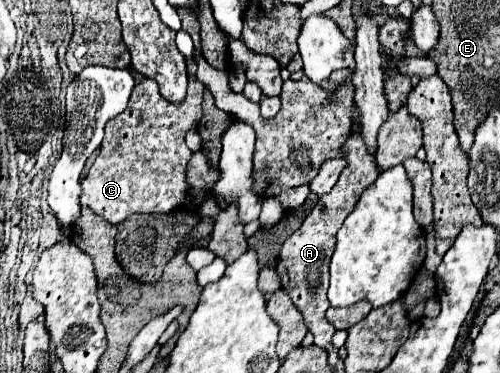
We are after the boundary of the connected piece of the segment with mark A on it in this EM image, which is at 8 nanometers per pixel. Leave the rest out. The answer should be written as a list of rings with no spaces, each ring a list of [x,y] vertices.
[[[353,105],[351,121],[353,121],[351,135],[347,137],[345,145],[341,147],[341,151],[345,153],[343,159],[347,161],[347,167],[343,169],[337,185],[327,195],[319,197],[319,203],[305,217],[303,225],[291,237],[285,239],[285,243],[281,247],[279,261],[277,261],[277,271],[281,275],[283,289],[287,291],[287,295],[295,303],[295,307],[301,311],[307,329],[315,335],[315,343],[323,343],[323,347],[327,351],[331,349],[329,347],[329,335],[335,333],[335,327],[331,323],[327,323],[327,319],[325,319],[325,311],[329,309],[327,287],[329,287],[330,279],[329,264],[333,249],[335,249],[335,241],[337,241],[335,235],[337,235],[339,227],[343,225],[345,217],[357,205],[361,191],[369,183],[373,183],[381,173],[381,169],[375,163],[375,155],[365,149],[365,141],[361,141],[361,135],[357,133],[357,107],[355,105]]]

